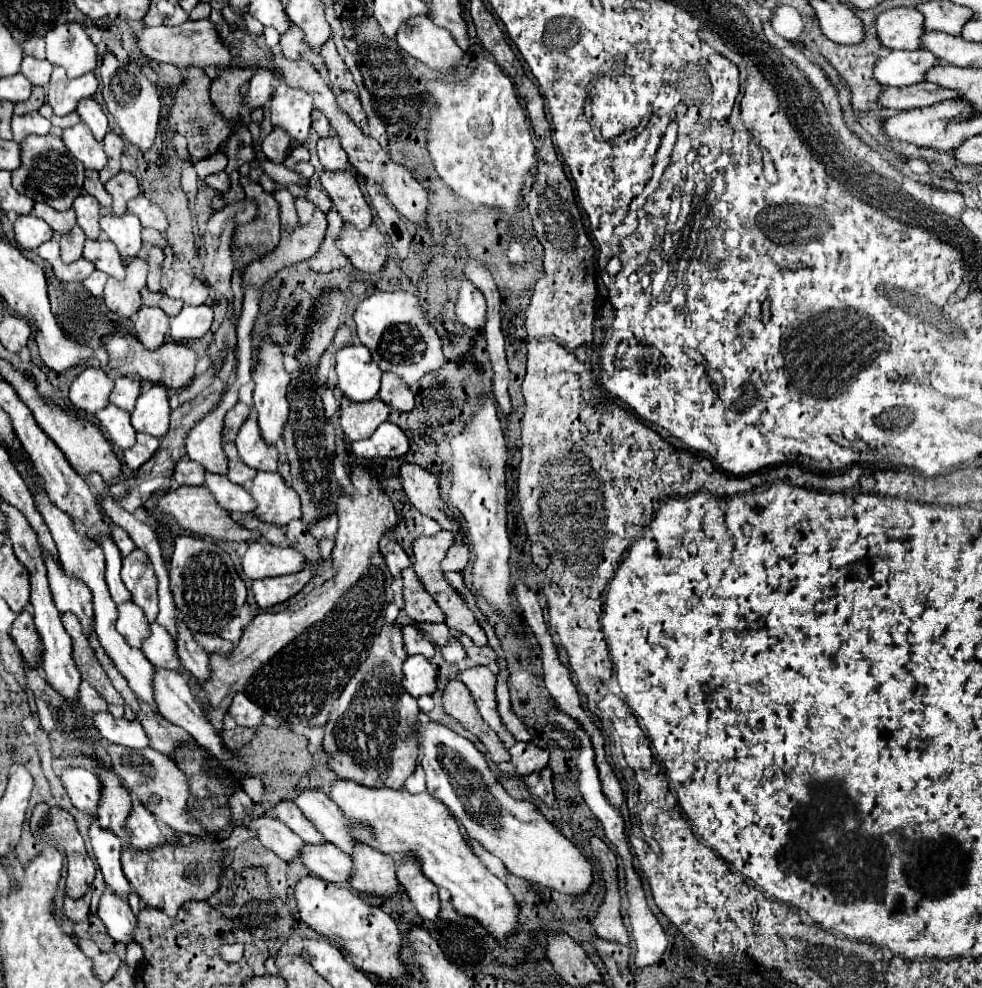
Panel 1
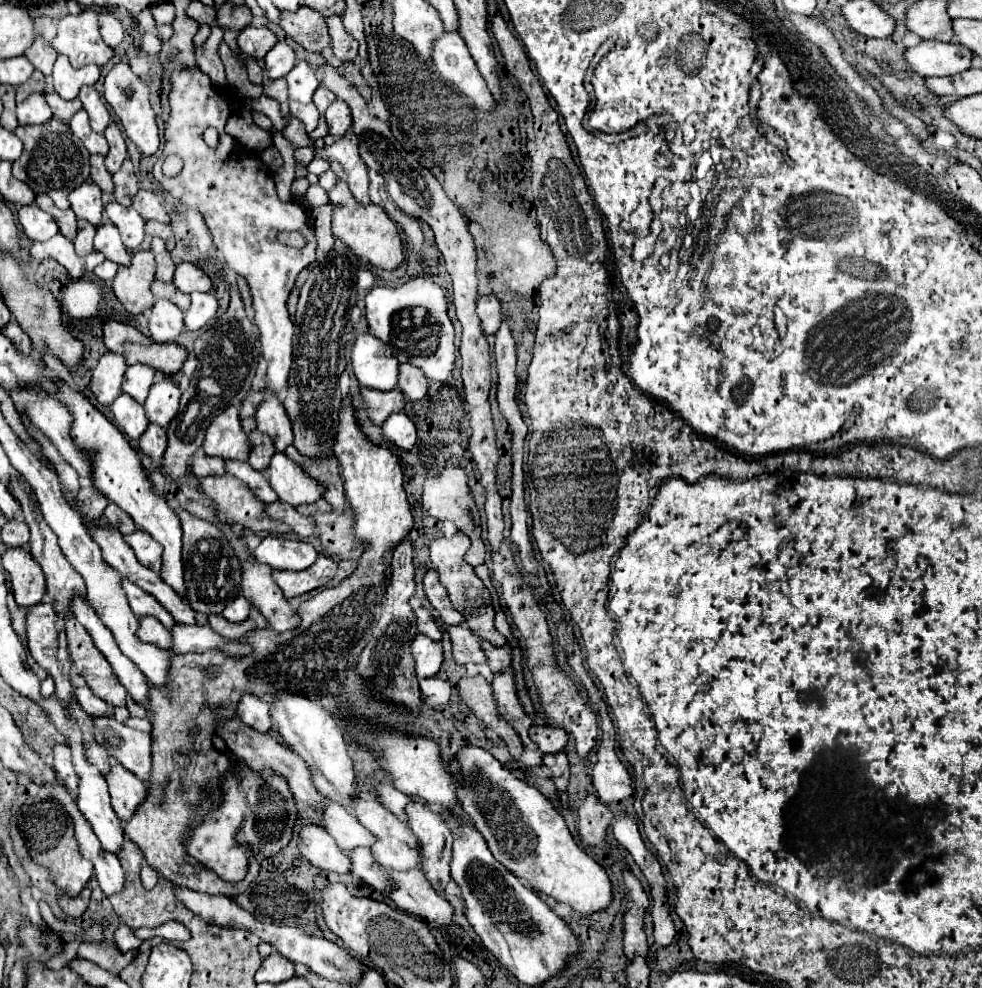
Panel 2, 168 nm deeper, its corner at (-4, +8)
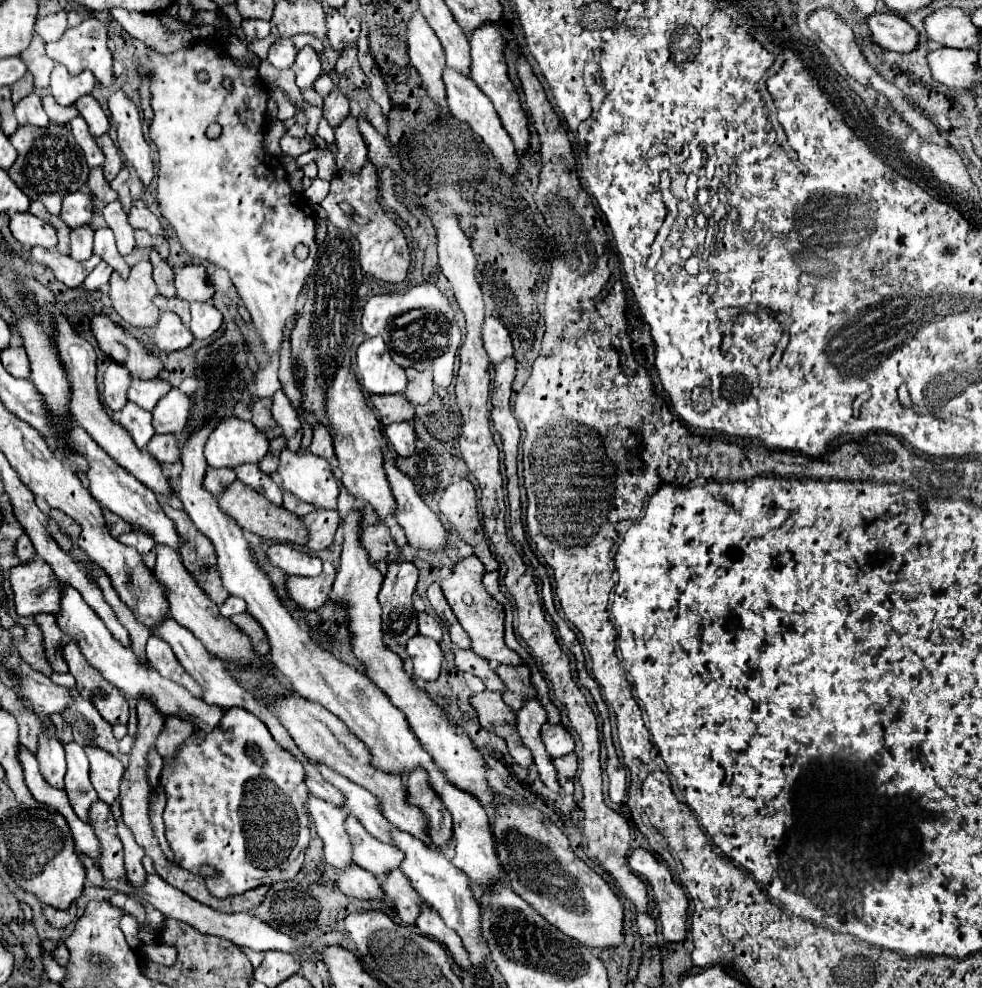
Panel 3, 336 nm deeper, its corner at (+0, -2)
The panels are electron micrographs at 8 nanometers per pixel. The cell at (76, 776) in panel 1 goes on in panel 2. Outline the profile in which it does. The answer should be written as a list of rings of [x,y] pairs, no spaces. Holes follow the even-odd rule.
[[[56,744],[54,746],[54,768],[56,768],[58,776],[62,778],[62,782],[68,786],[68,790],[78,788],[78,776],[74,772],[72,752],[70,752],[68,744]]]

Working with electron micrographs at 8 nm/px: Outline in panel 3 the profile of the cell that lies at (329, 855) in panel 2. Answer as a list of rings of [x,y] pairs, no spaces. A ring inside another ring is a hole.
[[[350,866],[348,870],[338,870],[338,886],[340,886],[340,890],[346,894],[346,896],[352,896],[352,898],[358,898],[358,900],[378,900],[378,902],[382,902],[384,906],[388,906],[388,908],[394,908],[394,906],[390,906],[390,902],[386,902],[386,894],[382,894],[382,886],[380,886],[380,882],[378,882],[378,878],[374,876],[374,874],[370,874],[370,872],[366,872],[366,870],[362,870],[360,866]]]

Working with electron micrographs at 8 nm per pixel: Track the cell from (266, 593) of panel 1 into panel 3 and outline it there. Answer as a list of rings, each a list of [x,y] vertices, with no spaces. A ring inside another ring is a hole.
[[[324,562],[324,570],[320,576],[314,578],[304,578],[304,576],[294,576],[288,578],[288,590],[292,602],[296,602],[302,610],[318,610],[324,606],[332,582],[334,582],[334,566],[330,562]]]

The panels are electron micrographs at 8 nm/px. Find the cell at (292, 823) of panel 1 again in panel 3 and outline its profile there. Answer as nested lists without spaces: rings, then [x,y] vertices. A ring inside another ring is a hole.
[[[348,816],[346,828],[352,838],[354,862],[360,868],[372,872],[376,878],[382,878],[382,874],[400,866],[402,852],[394,846],[378,842],[378,838],[374,838],[372,834],[366,834],[366,830],[362,830],[362,824],[354,816]]]

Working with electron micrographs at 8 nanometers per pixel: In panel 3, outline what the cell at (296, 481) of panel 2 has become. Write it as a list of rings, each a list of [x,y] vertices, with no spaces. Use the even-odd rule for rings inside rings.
[[[284,450],[280,456],[278,476],[282,488],[316,508],[338,508],[340,486],[330,470],[328,460],[310,452]]]

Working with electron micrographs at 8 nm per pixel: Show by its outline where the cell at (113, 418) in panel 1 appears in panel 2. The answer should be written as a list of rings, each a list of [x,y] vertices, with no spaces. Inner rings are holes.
[[[120,394],[112,406],[110,406],[116,426],[130,438],[130,440],[138,440],[144,430],[148,428],[148,418],[144,414],[142,404],[138,404],[134,398],[130,398],[128,394]]]

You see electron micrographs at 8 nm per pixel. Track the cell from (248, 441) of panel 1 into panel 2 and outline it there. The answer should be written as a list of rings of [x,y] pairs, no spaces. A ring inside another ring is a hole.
[[[274,394],[264,396],[264,402],[256,410],[256,430],[274,440],[276,452],[284,452],[292,444],[292,426],[290,420]]]

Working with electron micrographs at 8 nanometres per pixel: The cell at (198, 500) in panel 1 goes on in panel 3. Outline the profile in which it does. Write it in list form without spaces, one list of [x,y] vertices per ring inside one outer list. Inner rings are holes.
[[[234,482],[220,498],[220,508],[230,514],[242,530],[248,530],[260,538],[266,540],[280,540],[280,542],[288,542],[288,544],[296,544],[296,546],[306,546],[306,538],[308,538],[308,530],[306,526],[302,526],[302,518],[292,514],[290,510],[286,510],[284,506],[274,506],[270,504],[268,498],[262,498],[262,494],[258,494],[256,490],[250,490],[250,486],[246,486],[244,482]]]

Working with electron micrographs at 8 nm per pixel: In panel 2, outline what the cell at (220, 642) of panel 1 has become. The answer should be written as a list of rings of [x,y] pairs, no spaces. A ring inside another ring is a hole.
[[[210,616],[208,618],[208,626],[218,632],[220,636],[224,638],[230,638],[230,640],[238,640],[242,636],[246,636],[250,630],[254,630],[254,620],[246,620],[246,622],[238,622],[238,624],[232,624],[228,622],[224,616]]]

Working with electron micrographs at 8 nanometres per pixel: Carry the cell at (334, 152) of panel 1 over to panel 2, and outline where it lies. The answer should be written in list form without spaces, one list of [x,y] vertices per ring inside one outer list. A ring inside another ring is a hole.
[[[334,100],[334,104],[330,104],[330,108],[326,110],[326,122],[328,122],[328,134],[334,138],[342,138],[352,126],[348,106],[342,100]]]

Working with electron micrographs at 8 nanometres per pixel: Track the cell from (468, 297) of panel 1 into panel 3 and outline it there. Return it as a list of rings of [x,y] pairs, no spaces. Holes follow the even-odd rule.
[[[486,318],[484,322],[484,346],[492,364],[500,364],[514,354],[512,336],[496,318]]]

